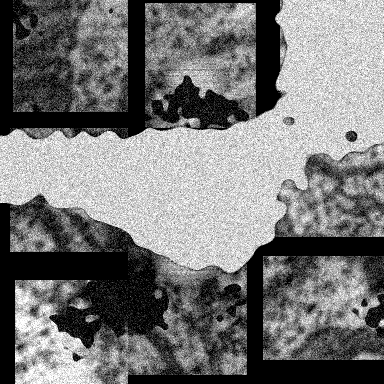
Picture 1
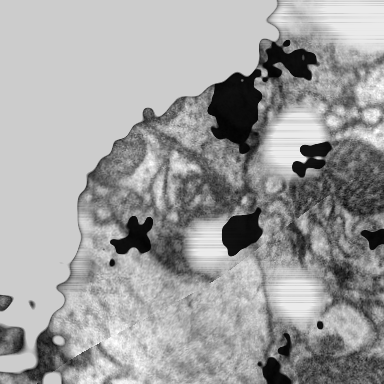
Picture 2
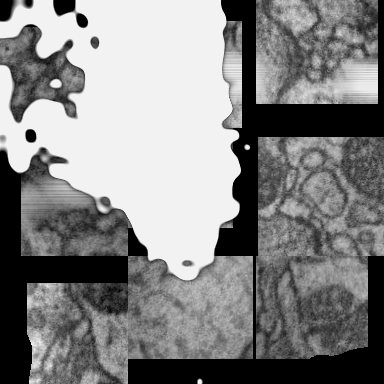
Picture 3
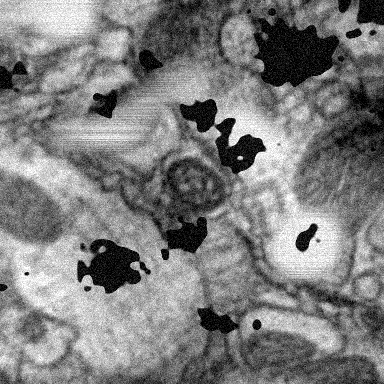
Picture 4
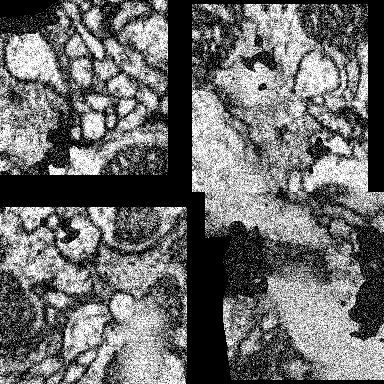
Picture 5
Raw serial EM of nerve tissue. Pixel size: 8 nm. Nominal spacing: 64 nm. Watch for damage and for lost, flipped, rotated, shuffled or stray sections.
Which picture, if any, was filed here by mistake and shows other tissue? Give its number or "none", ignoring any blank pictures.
1

